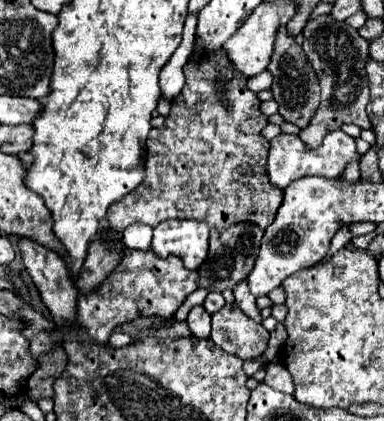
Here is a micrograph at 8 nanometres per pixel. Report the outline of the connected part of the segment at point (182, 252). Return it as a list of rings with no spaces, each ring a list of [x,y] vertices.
[[[164,220],[154,228],[152,250],[160,258],[174,254],[186,268],[196,270],[208,254],[208,230],[198,220]]]

